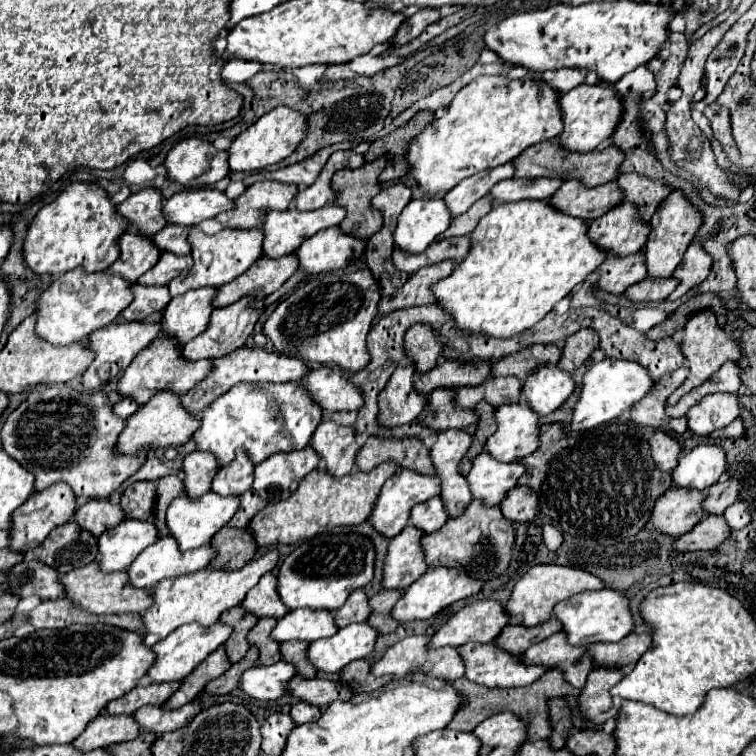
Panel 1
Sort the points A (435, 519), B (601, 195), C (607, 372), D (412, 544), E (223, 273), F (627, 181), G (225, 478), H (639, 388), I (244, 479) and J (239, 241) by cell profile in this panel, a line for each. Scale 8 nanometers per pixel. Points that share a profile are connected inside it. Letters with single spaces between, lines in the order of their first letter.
A
B
C H
D
E J
F
G I

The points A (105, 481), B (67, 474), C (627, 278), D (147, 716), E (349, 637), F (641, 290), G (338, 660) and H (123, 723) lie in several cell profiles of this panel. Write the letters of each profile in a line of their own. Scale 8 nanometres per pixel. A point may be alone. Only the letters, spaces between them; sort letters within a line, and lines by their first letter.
A B
C
D
E G
F
H

